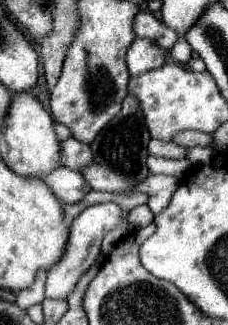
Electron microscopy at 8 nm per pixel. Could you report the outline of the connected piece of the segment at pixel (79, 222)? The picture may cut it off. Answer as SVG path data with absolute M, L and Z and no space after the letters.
M98 203L92 207L86 207L72 223L70 223L70 235L66 241L64 255L56 265L48 269L48 281L46 281L46 297L54 299L66 299L66 295L74 289L78 277L98 259L100 255L100 243L106 231L114 229L122 219L122 209L116 203Z

